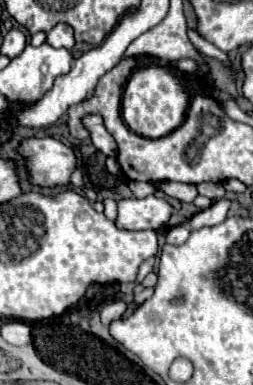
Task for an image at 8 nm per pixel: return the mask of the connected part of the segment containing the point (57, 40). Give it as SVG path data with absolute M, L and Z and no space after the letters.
M58 23L56 27L52 27L52 31L48 31L46 43L50 43L52 47L72 49L74 47L74 31L72 31L72 27L68 27L66 23Z

